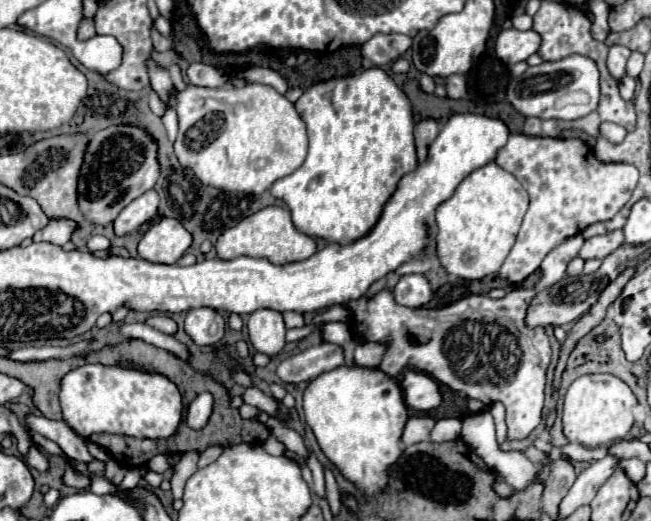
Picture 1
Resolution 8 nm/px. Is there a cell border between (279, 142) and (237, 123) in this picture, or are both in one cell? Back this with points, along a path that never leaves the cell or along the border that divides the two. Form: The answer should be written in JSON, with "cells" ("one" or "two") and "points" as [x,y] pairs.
{"cells":"one","points":[[271,137]]}

